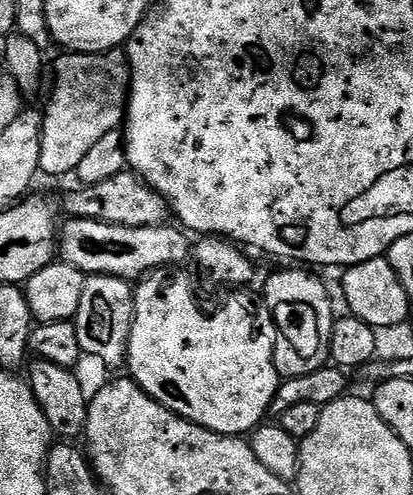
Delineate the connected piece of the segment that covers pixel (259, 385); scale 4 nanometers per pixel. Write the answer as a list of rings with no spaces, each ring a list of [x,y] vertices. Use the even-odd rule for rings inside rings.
[[[158,267],[157,270],[149,272],[136,284],[133,297],[133,328],[129,338],[129,358],[127,360],[128,374],[133,382],[138,383],[155,401],[159,401],[166,409],[175,412],[176,415],[182,415],[187,421],[197,423],[200,427],[206,427],[220,435],[244,436],[246,433],[262,426],[263,420],[266,418],[266,416],[264,417],[265,411],[267,415],[267,412],[272,408],[273,398],[279,386],[277,367],[273,363],[273,347],[277,343],[277,326],[273,324],[273,316],[268,306],[262,305],[260,302],[257,304],[249,296],[249,293],[230,294],[233,296],[226,301],[225,307],[219,308],[210,319],[205,319],[200,305],[197,304],[196,297],[193,296],[194,280],[188,270],[186,270],[187,272],[181,270],[185,269]]]

